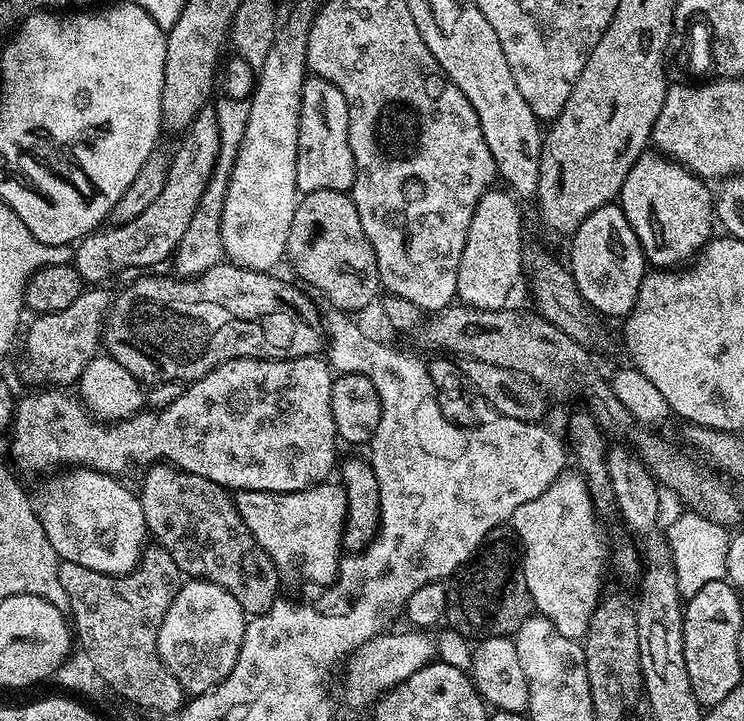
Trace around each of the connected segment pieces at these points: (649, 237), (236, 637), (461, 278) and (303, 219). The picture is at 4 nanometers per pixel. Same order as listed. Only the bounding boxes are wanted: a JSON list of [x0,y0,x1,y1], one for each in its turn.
[[618,150,714,270],[158,579,246,696],[456,190,525,310],[286,190,381,314]]

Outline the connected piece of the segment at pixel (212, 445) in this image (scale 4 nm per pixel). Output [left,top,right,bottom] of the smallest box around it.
[10,355,338,492]

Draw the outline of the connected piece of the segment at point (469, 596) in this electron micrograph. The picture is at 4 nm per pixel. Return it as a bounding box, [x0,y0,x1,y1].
[447,540,534,638]

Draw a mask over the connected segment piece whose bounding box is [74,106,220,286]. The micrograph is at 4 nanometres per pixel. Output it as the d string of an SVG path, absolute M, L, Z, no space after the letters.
M215 107L203 108L179 140L176 153L173 151L168 161L166 186L162 186L162 194L154 198L154 203L146 206L138 218L130 218L125 224L101 227L75 245L74 266L81 280L96 286L104 282L100 280L108 280L127 268L151 269L148 268L151 264L160 264L175 253L178 242L182 242L182 234L190 227L190 218L194 218L194 210L198 210L198 202L202 200L220 153Z

